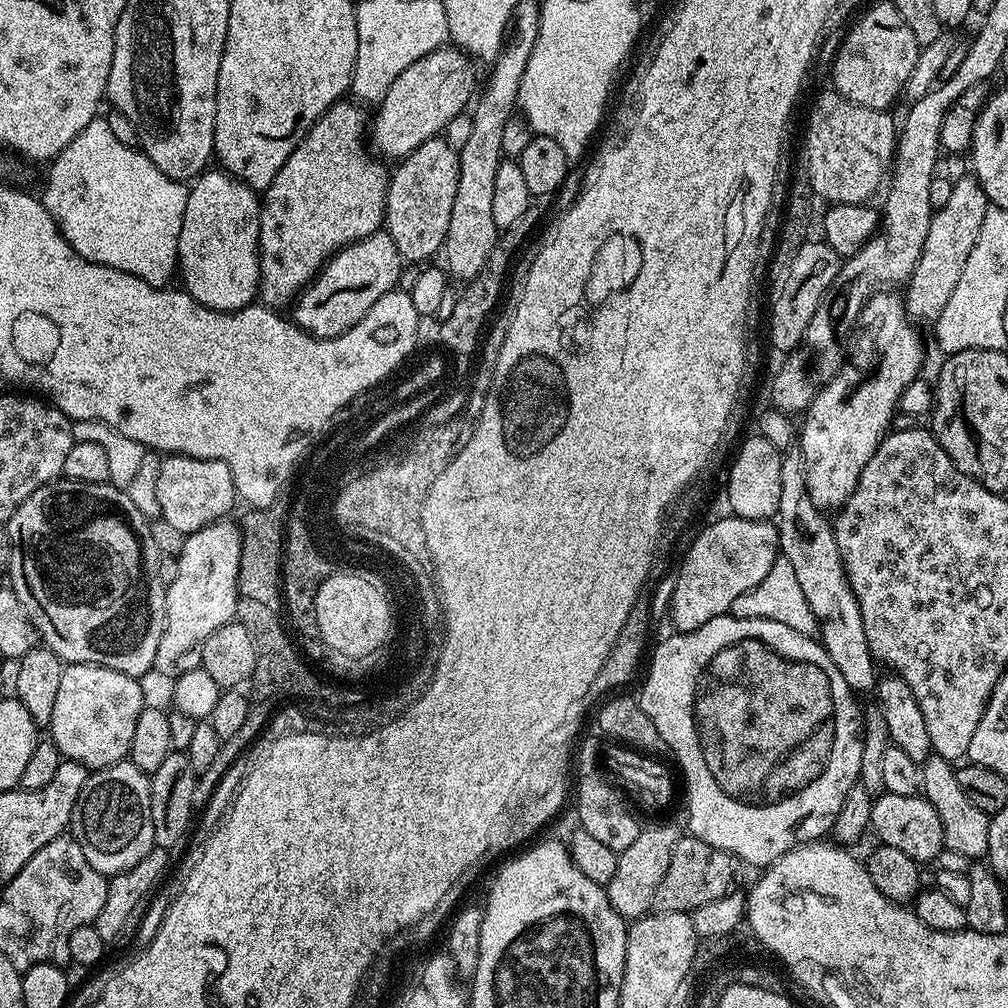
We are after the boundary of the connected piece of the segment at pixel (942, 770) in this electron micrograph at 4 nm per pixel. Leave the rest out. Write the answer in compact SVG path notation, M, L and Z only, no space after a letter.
M931 755L923 761L920 769L920 787L925 800L928 800L938 810L938 818L942 820L942 834L944 835L944 846L950 850L958 850L969 862L979 861L987 857L988 843L990 842L990 817L962 791L958 786L956 768L953 761L938 755Z

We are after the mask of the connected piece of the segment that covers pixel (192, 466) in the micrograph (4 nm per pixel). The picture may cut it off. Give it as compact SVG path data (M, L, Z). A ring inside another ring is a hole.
M165 455L160 462L157 484L160 516L186 534L210 526L215 520L225 519L236 504L234 474L221 460L203 460L189 456Z

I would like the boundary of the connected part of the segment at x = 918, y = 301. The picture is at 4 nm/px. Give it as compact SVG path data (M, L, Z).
M969 174L953 183L946 206L933 211L930 230L926 230L926 242L922 242L922 254L914 266L912 277L906 281L908 293L902 296L909 320L934 322L942 310L946 310L946 302L950 302L950 294L954 294L958 278L962 278L966 258L970 258L970 250L974 250L974 242L978 242L978 233L982 230L982 221L989 207L987 194L975 175Z

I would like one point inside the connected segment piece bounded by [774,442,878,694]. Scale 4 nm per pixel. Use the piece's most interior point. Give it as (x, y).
(808, 541)

